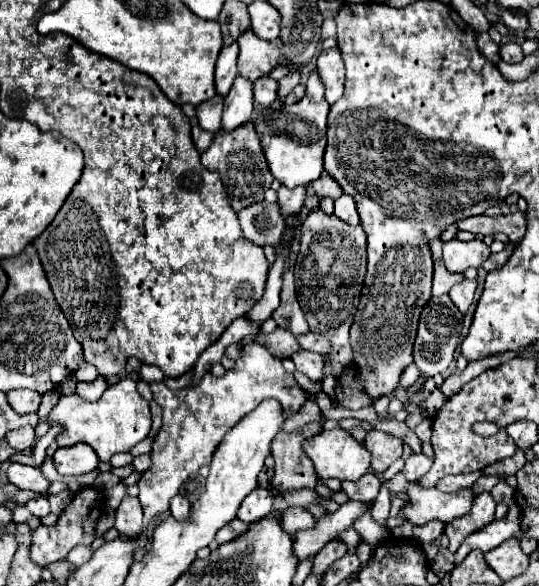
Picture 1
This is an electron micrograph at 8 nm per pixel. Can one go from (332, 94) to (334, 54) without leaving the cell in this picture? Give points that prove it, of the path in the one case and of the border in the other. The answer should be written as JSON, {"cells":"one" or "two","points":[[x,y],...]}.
{"cells":"one","points":[[333,74]]}

